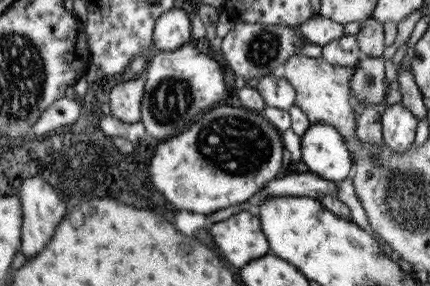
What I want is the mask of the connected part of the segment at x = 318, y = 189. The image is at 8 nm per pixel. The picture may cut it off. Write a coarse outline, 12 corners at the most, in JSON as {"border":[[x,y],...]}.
{"border":[[309,172],[271,179],[239,210],[255,211],[260,200],[277,195],[319,199],[337,194],[334,182]]}

